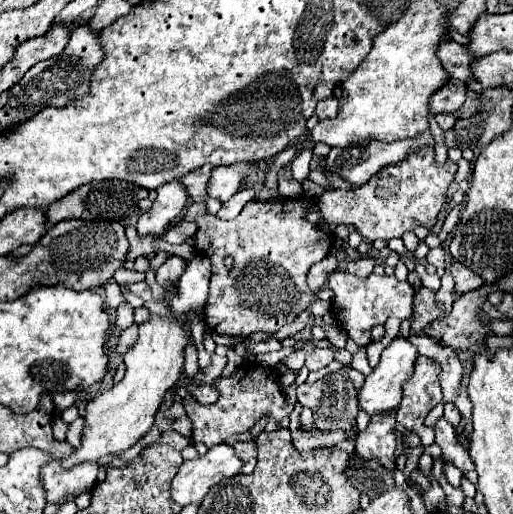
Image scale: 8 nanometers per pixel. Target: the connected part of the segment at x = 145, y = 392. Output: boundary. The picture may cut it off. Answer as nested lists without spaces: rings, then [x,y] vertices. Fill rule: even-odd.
[[[172,312],[170,318],[160,318],[160,316],[152,314],[150,320],[140,326],[138,342],[124,356],[126,374],[124,374],[122,382],[88,402],[88,406],[86,406],[88,428],[82,432],[82,446],[70,458],[62,460],[64,468],[72,468],[80,462],[96,462],[98,458],[102,458],[106,454],[118,454],[120,450],[128,450],[152,428],[156,410],[160,408],[160,404],[164,400],[164,394],[178,382],[178,378],[182,374],[182,368],[184,368],[184,348],[188,344],[188,332],[184,328],[184,318],[186,318],[186,314],[174,314],[174,312]]]

